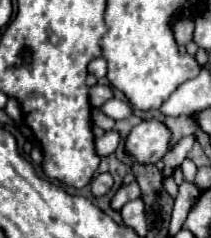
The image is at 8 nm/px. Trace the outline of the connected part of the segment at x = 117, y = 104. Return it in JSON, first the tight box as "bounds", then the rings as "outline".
{"bounds":[93,99,131,119],"outline":[[[109,99],[105,105],[93,107],[93,113],[97,113],[97,111],[105,113],[111,119],[127,119],[131,115],[131,109],[127,107],[127,103],[119,101],[119,99]]]}

